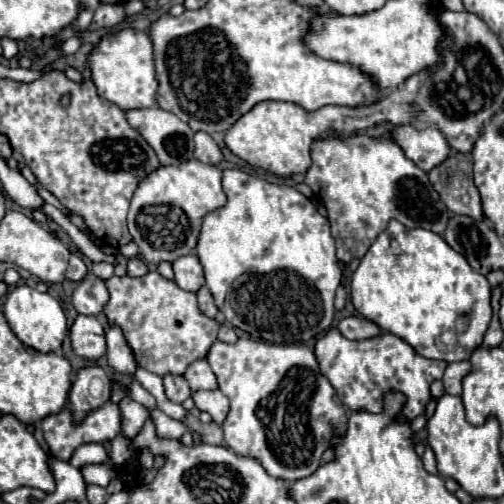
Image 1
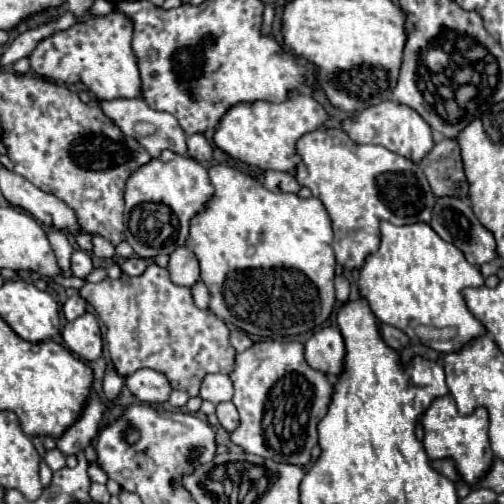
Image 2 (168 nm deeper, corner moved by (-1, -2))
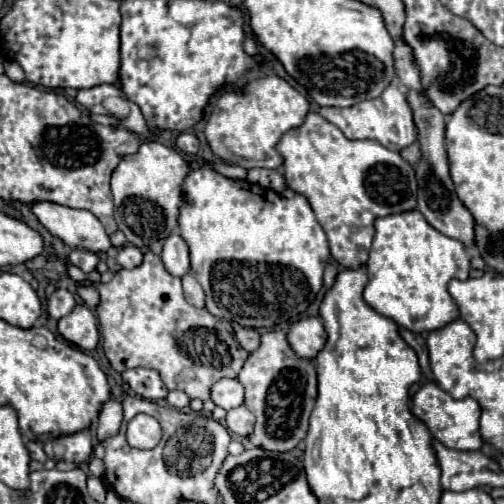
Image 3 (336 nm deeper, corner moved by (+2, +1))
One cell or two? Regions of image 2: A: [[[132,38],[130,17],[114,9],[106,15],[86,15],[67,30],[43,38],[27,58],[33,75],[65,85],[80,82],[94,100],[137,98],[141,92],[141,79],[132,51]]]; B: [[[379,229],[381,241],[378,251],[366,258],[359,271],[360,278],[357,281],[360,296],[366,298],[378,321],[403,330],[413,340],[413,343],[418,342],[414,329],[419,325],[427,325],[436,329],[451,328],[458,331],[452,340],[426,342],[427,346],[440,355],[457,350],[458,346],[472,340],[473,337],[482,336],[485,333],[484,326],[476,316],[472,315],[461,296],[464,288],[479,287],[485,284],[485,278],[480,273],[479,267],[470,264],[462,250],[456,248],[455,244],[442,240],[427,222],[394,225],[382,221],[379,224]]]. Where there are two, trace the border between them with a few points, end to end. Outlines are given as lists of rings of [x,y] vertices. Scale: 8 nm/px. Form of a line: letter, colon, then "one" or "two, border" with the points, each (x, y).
A: one
B: one

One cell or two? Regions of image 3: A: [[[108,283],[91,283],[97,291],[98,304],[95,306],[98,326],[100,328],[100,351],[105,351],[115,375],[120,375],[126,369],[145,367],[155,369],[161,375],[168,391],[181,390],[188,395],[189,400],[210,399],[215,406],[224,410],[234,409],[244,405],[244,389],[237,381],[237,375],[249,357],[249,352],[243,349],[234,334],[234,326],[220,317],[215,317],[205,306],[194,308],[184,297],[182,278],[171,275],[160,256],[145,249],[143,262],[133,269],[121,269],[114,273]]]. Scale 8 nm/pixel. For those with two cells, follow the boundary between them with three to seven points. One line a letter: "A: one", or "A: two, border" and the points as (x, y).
A: two, border (235, 378), (222, 377), (218, 379), (209, 389), (210, 398)

